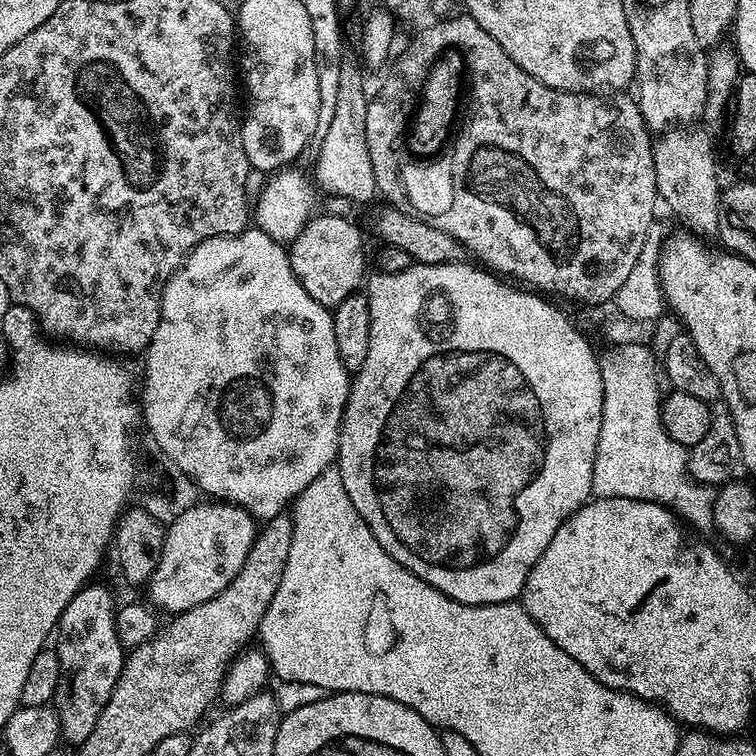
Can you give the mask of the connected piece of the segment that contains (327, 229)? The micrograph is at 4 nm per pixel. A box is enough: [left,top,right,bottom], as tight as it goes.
[288,215,365,310]

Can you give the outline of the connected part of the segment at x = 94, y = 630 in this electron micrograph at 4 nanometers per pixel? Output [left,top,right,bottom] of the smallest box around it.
[54,582,126,746]

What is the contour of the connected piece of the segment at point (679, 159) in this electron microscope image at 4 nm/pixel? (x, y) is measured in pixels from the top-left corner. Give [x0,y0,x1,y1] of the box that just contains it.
[653,130,722,237]

